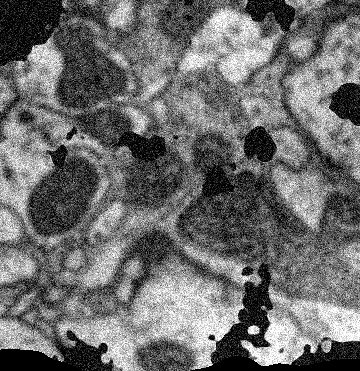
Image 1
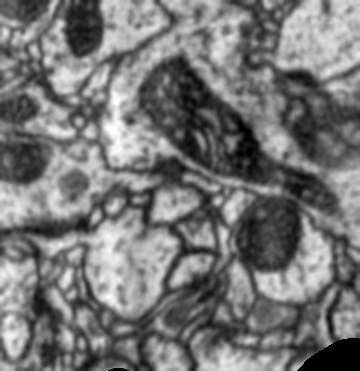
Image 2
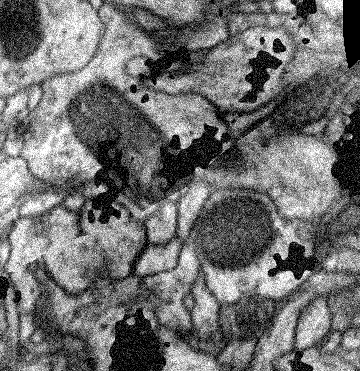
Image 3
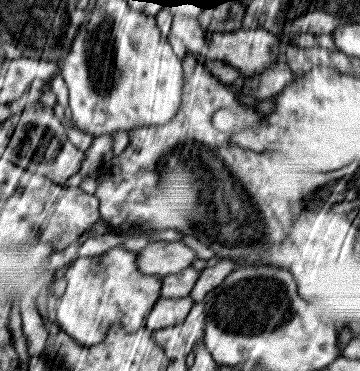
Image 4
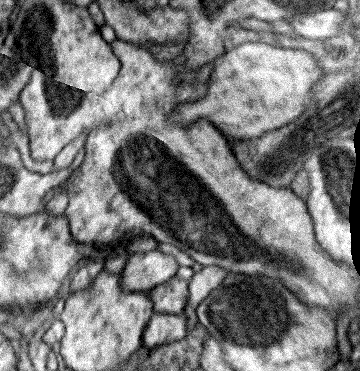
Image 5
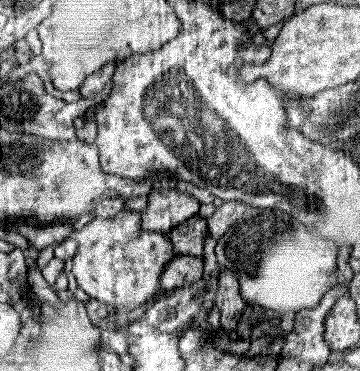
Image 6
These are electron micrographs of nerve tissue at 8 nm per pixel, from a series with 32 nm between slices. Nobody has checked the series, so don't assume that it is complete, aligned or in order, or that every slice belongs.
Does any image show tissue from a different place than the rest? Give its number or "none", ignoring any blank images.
1

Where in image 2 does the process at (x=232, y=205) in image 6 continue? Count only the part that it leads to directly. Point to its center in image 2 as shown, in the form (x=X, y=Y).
(x=234, y=207)

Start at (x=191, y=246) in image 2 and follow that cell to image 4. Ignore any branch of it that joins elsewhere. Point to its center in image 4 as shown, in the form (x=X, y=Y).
(x=179, y=285)

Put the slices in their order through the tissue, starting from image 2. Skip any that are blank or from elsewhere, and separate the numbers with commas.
2, 6, 5, 3, 4

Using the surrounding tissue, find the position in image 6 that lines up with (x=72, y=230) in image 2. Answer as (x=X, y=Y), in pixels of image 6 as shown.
(x=63, y=226)

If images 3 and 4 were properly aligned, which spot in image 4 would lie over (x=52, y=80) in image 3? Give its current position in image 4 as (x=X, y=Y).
(x=138, y=130)

